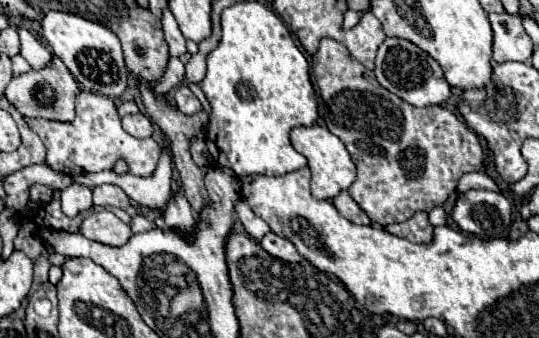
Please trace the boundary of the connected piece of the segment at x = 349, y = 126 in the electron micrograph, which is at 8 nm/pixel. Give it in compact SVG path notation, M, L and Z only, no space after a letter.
M324 38L320 42L318 52L312 56L312 72L316 76L316 84L320 88L320 96L330 110L328 130L336 134L350 152L358 176L356 182L350 186L348 194L352 200L368 214L368 218L380 226L406 222L418 210L430 212L432 208L444 204L456 194L456 182L466 172L476 172L484 164L484 152L476 138L476 134L460 122L448 108L444 106L424 106L416 108L396 94L382 88L372 70L364 68L356 62L348 48L336 40Z

